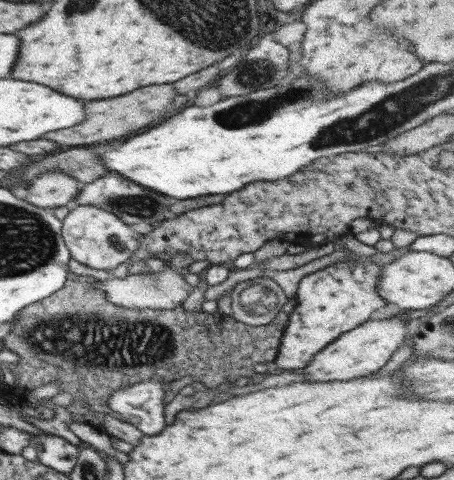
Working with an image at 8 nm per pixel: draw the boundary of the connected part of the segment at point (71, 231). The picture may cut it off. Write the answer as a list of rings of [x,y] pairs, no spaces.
[[[77,205],[61,220],[61,239],[71,259],[91,269],[115,269],[119,263],[129,259],[133,251],[139,249],[141,236],[143,235],[133,231],[117,215],[97,209],[93,205]]]

